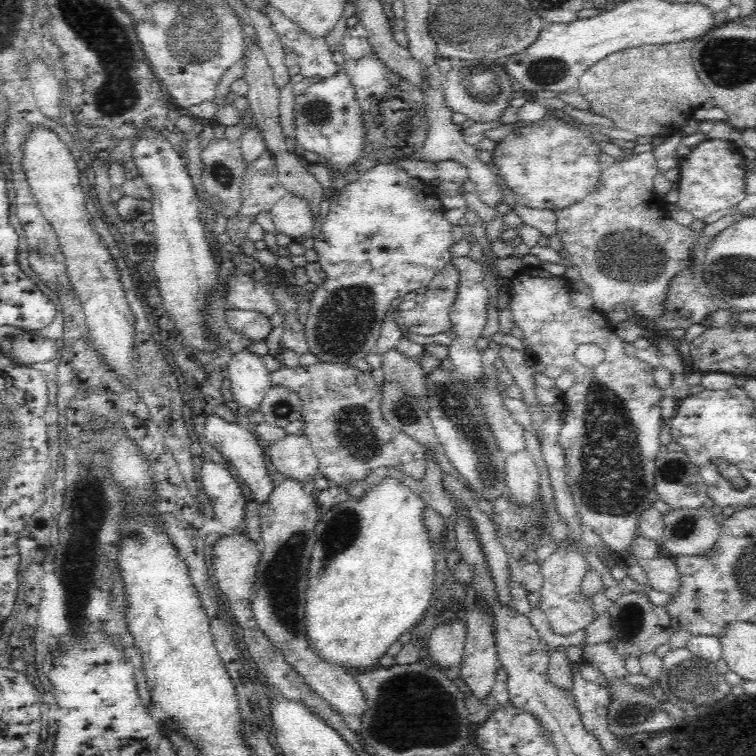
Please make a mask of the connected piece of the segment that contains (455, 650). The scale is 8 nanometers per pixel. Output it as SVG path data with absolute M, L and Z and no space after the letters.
M460 621L452 625L440 625L430 634L428 658L438 669L459 668L465 649L466 626Z

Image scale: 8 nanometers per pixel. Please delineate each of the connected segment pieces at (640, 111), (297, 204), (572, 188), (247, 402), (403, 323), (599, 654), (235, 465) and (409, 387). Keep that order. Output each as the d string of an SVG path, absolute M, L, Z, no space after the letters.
M699 39L678 40L668 44L645 45L600 60L581 80L578 91L589 102L592 114L608 116L616 128L634 133L637 137L670 137L693 128L693 113L713 100L712 93L699 80L693 66L692 54Z
M286 193L282 200L276 202L270 214L274 230L288 238L306 238L314 228L315 222L310 209L303 198L293 194Z
M547 113L543 120L522 126L518 132L513 131L496 145L491 158L497 168L496 177L505 190L512 192L514 200L524 208L556 212L580 204L581 201L586 200L588 194L596 190L602 174L600 154L604 154L604 148L596 141L594 134L598 134L596 128L581 126L572 117L570 120L564 120L560 116Z
M244 348L232 356L228 372L230 388L238 406L249 415L259 412L264 396L271 388L271 372L262 363L260 356Z
M452 262L432 280L426 288L424 302L418 303L410 311L390 312L390 317L396 321L404 335L436 336L452 330L450 312L458 296L461 273Z
M609 642L583 647L582 658L596 664L599 671L610 681L623 679L627 675L625 662L614 654Z
M211 412L211 415L208 414L205 418L203 432L206 443L213 446L216 451L220 452L228 460L229 464L231 464L229 467L233 468L233 472L238 472L240 478L250 487L252 496L258 504L261 505L266 502L273 491L273 483L269 477L271 469L269 468L265 451L258 445L256 433L248 431L246 426L244 427L241 424L218 416L215 412Z
M396 347L389 348L380 353L382 358L381 368L386 381L396 380L406 392L425 396L425 372L416 359L402 355Z

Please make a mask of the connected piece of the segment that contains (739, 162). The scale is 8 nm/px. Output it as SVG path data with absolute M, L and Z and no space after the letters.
M706 139L695 147L691 146L690 153L681 158L679 178L676 180L680 194L677 205L700 220L718 210L736 208L747 196L744 187L747 166L745 161L740 148L730 140Z

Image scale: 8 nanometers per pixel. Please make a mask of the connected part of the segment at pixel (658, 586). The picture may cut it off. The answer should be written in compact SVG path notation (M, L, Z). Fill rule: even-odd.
M656 557L640 562L648 579L648 590L674 594L679 587L679 574L672 557Z

